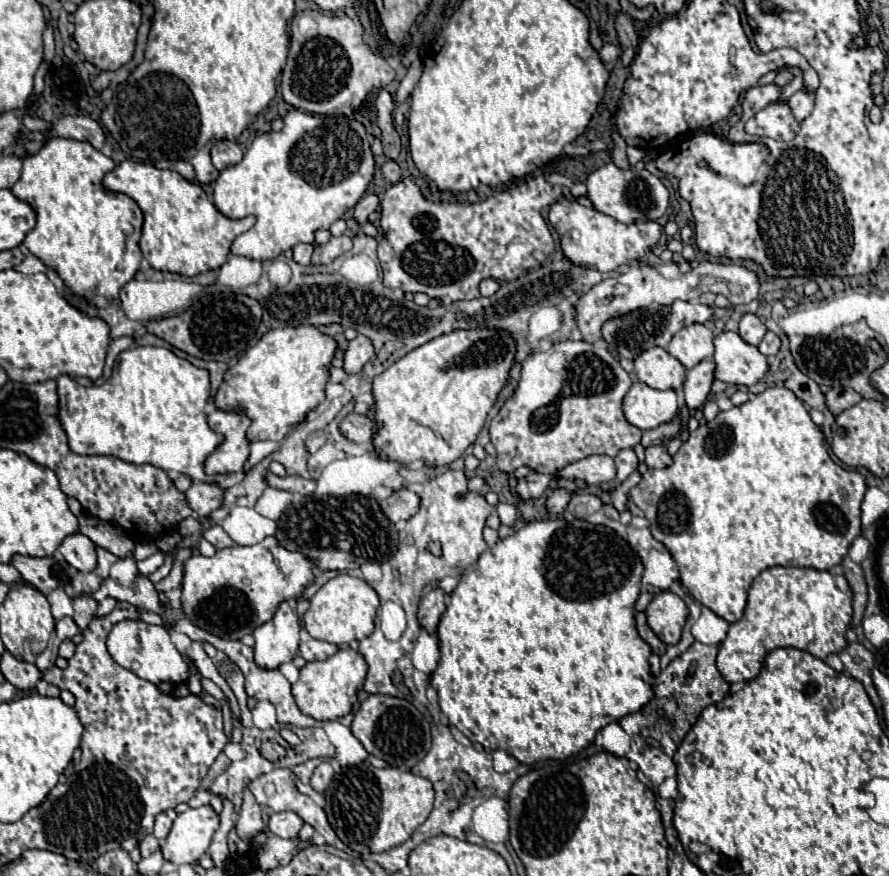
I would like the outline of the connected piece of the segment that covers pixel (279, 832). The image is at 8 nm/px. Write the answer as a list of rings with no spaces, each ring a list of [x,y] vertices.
[[[278,812],[270,816],[268,830],[280,838],[294,838],[302,828],[302,818],[294,812]]]

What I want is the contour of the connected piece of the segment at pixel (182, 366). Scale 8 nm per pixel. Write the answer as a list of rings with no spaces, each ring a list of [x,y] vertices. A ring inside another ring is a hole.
[[[136,346],[120,352],[114,362],[110,380],[102,386],[80,386],[70,376],[56,378],[58,384],[58,418],[68,436],[68,448],[76,454],[106,454],[116,456],[130,464],[152,464],[162,470],[176,470],[202,482],[220,484],[229,475],[206,476],[204,460],[222,442],[222,436],[206,424],[204,406],[210,398],[208,372],[192,366],[188,360],[178,358],[172,350],[156,346]]]

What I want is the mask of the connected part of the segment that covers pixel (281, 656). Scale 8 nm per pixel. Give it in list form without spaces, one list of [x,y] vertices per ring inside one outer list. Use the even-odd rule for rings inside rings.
[[[288,602],[278,606],[274,618],[254,630],[254,662],[260,668],[274,670],[284,662],[292,662],[298,652],[300,624]]]

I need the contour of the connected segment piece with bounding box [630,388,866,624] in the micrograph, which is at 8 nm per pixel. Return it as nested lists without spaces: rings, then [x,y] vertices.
[[[766,388],[764,392],[750,396],[748,402],[734,406],[726,412],[718,412],[714,420],[706,422],[696,432],[692,432],[688,442],[684,442],[680,450],[676,452],[676,456],[672,458],[670,466],[660,468],[660,470],[648,470],[646,474],[642,474],[642,480],[634,488],[630,488],[630,498],[650,520],[652,536],[658,542],[662,542],[672,554],[672,558],[676,560],[678,570],[680,570],[680,582],[688,588],[688,592],[702,606],[710,608],[720,618],[732,624],[744,616],[748,588],[752,586],[754,578],[762,570],[772,568],[772,566],[806,566],[806,568],[816,568],[816,570],[830,570],[832,566],[840,564],[842,558],[848,554],[852,540],[862,532],[860,530],[860,504],[862,504],[864,492],[866,492],[866,478],[857,470],[844,470],[830,458],[826,450],[824,434],[812,422],[806,406],[788,388]]]

